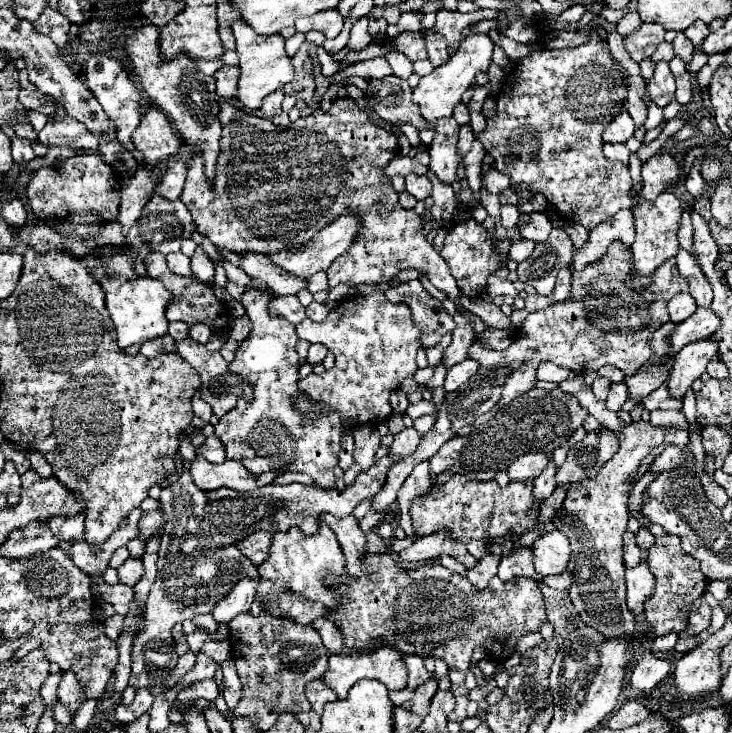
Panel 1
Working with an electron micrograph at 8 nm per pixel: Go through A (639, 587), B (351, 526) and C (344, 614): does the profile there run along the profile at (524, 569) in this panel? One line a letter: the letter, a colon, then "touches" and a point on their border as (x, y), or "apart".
A: apart
B: apart
C: touches (514, 578)

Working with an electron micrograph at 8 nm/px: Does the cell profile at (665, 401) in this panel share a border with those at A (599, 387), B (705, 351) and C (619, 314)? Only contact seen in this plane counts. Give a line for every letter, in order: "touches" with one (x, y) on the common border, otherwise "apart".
A: apart
B: touches (671, 395)
C: apart

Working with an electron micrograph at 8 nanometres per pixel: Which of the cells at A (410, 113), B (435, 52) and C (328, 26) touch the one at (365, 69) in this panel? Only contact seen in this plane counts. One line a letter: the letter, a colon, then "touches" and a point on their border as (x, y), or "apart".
A: touches (381, 77)
B: apart
C: apart

